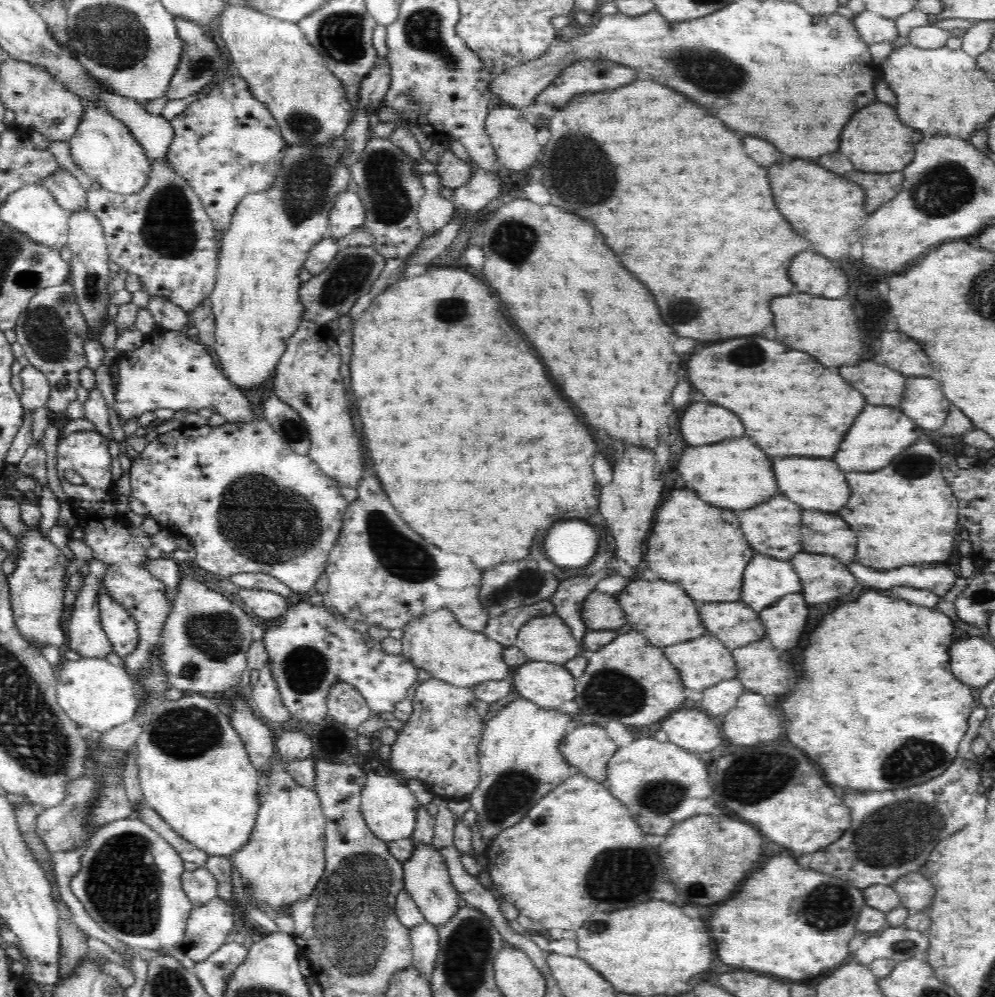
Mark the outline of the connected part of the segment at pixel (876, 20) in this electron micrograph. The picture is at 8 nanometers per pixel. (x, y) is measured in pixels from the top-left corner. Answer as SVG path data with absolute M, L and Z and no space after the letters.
M869 10L852 15L849 21L858 32L858 38L868 46L880 42L891 44L899 36L896 21Z

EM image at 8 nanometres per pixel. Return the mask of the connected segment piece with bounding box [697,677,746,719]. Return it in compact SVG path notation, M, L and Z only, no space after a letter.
M737 677L730 678L705 688L702 700L697 705L709 716L719 719L735 705L736 699L745 691Z

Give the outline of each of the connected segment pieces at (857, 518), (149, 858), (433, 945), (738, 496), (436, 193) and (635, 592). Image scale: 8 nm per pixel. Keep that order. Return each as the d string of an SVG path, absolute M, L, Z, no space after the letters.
M918 437L918 440L914 440L908 448L904 448L900 454L896 454L896 456L890 460L890 464L884 466L882 470L878 470L878 472L846 472L846 474L844 474L844 476L846 476L846 482L848 482L848 486L850 486L850 498L848 498L846 506L838 510L838 514L842 516L844 522L850 524L850 528L852 528L854 534L856 534L856 558L858 558L862 564L874 568L890 569L894 568L894 566L904 566L906 564L930 564L930 562L932 562L932 565L936 565L946 563L953 549L952 544L954 538L956 534L961 533L962 530L958 530L960 526L956 524L956 522L958 522L958 520L956 520L956 518L958 518L958 516L956 516L958 508L958 504L956 504L957 500L950 488L948 488L949 484L946 484L942 472L940 472L940 462L940 452L938 452L938 448L936 448L932 442Z
M133 817L115 820L105 824L91 837L89 846L85 849L84 856L82 856L81 868L71 878L71 889L96 924L99 924L108 934L116 937L116 939L124 941L133 950L154 949L158 951L158 949L164 948L166 951L169 951L174 945L181 946L184 943L183 926L185 925L187 914L194 906L181 886L181 874L184 872L183 864L183 859L170 846L169 842L166 842L164 838L157 832L154 832L146 823Z
M424 920L406 928L406 931L409 935L414 967L430 976L439 949L437 928Z
M750 438L684 448L678 456L676 468L682 480L686 480L686 488L694 490L706 504L716 508L746 510L778 494L774 476L770 474L770 460L750 442Z
M421 174L422 184L425 188L425 194L419 202L416 213L416 220L420 229L428 235L436 234L440 227L451 217L454 205L451 199L446 199L440 193L441 184L437 174Z
M632 580L614 596L633 630L642 633L650 644L662 648L686 639L698 638L706 633L699 621L697 608L680 586L662 580Z

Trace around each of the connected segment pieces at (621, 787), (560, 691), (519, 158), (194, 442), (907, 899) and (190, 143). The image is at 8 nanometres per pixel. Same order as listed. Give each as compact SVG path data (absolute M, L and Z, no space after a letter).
M644 734L616 748L607 762L606 780L602 784L624 804L641 832L646 834L666 834L674 822L710 812L710 806L714 806L714 792L704 762L692 751Z
M526 661L516 666L512 678L513 697L521 697L533 702L546 711L557 711L563 702L575 698L575 679L563 665L555 665L544 661Z
M510 106L491 108L483 118L483 130L490 139L495 156L508 170L522 170L540 157L541 146L536 139L538 130L524 118L521 109Z
M254 415L247 421L226 421L221 426L182 426L159 434L144 446L144 450L138 454L138 458L131 461L129 474L132 496L144 503L149 510L149 517L154 518L162 529L190 538L190 544L197 552L194 560L198 566L217 577L229 577L237 572L266 573L287 584L294 592L302 594L305 592L311 594L314 591L316 581L325 570L327 554L340 530L342 514L348 508L346 499L340 493L339 482L331 476L325 475L309 455L295 454L289 445L284 443L272 430L266 417L260 415Z
M918 871L901 874L892 887L899 896L900 904L910 911L927 908L935 891L934 885Z
M238 74L216 82L206 96L190 102L184 112L169 120L171 139L165 158L174 170L192 187L201 200L214 232L222 232L230 222L231 212L243 194L265 189L275 177L285 140L267 106L252 96L248 83Z

